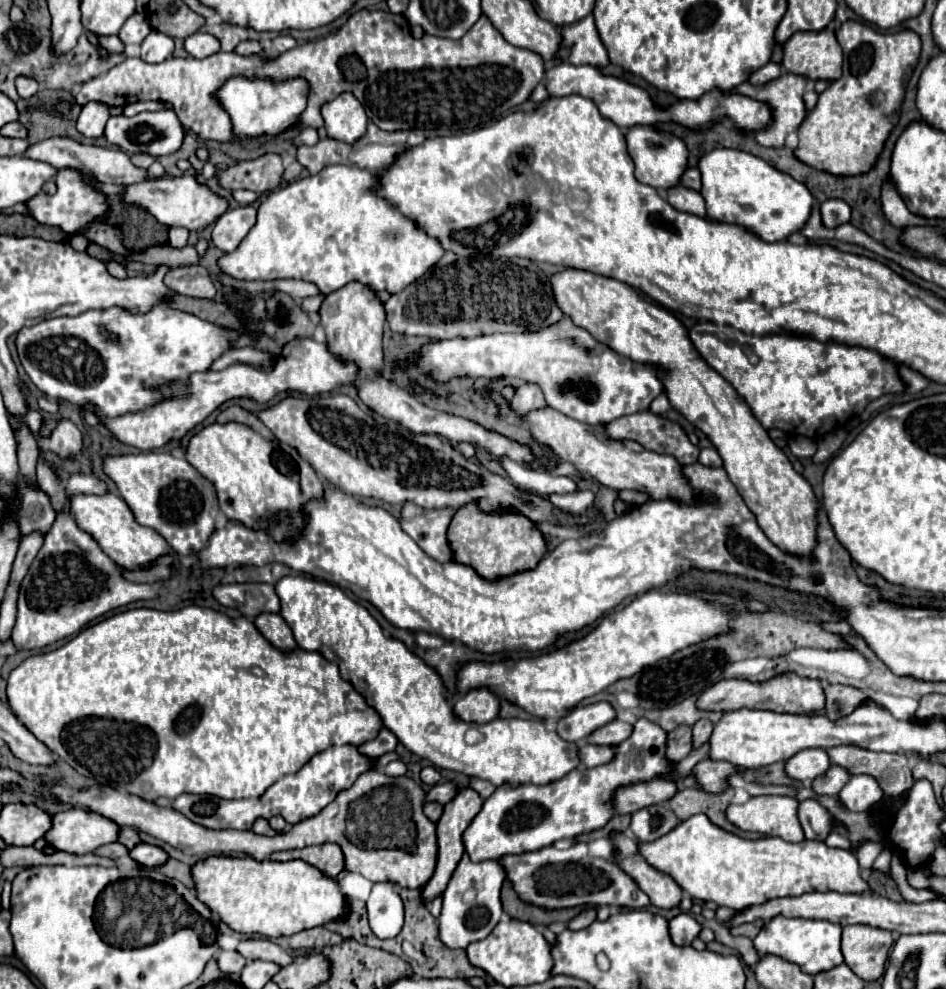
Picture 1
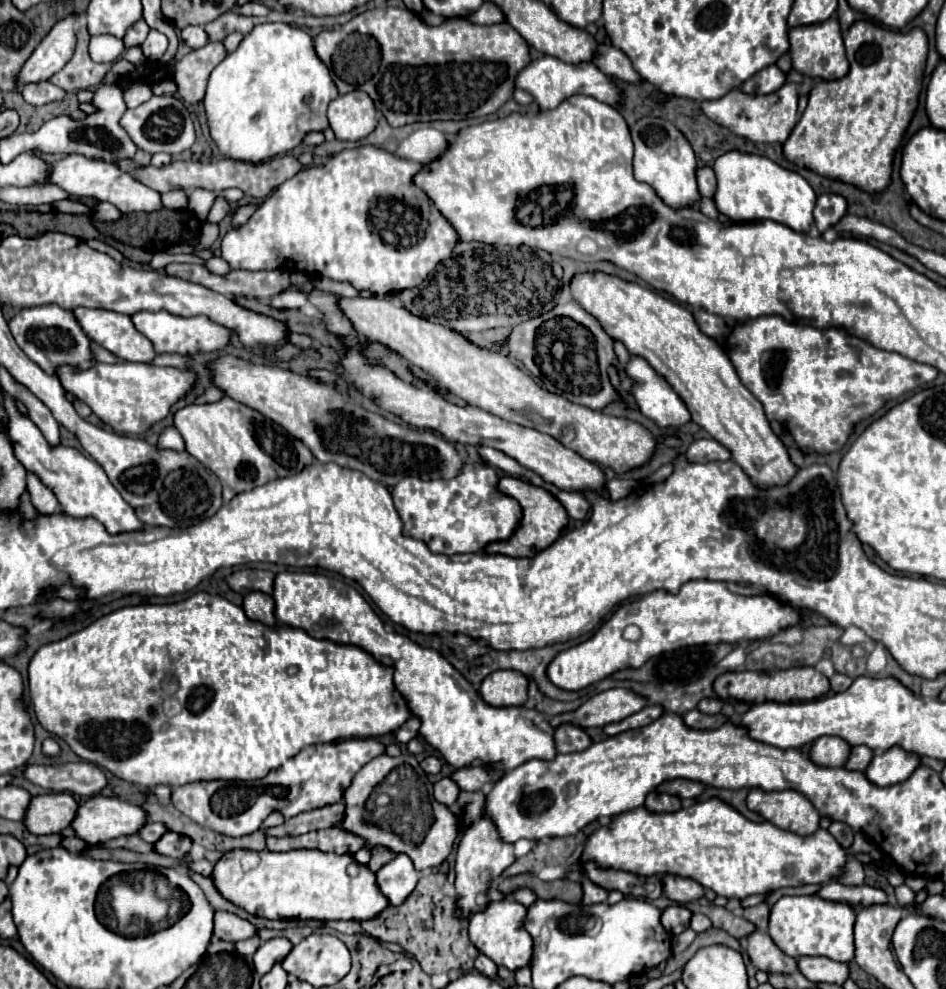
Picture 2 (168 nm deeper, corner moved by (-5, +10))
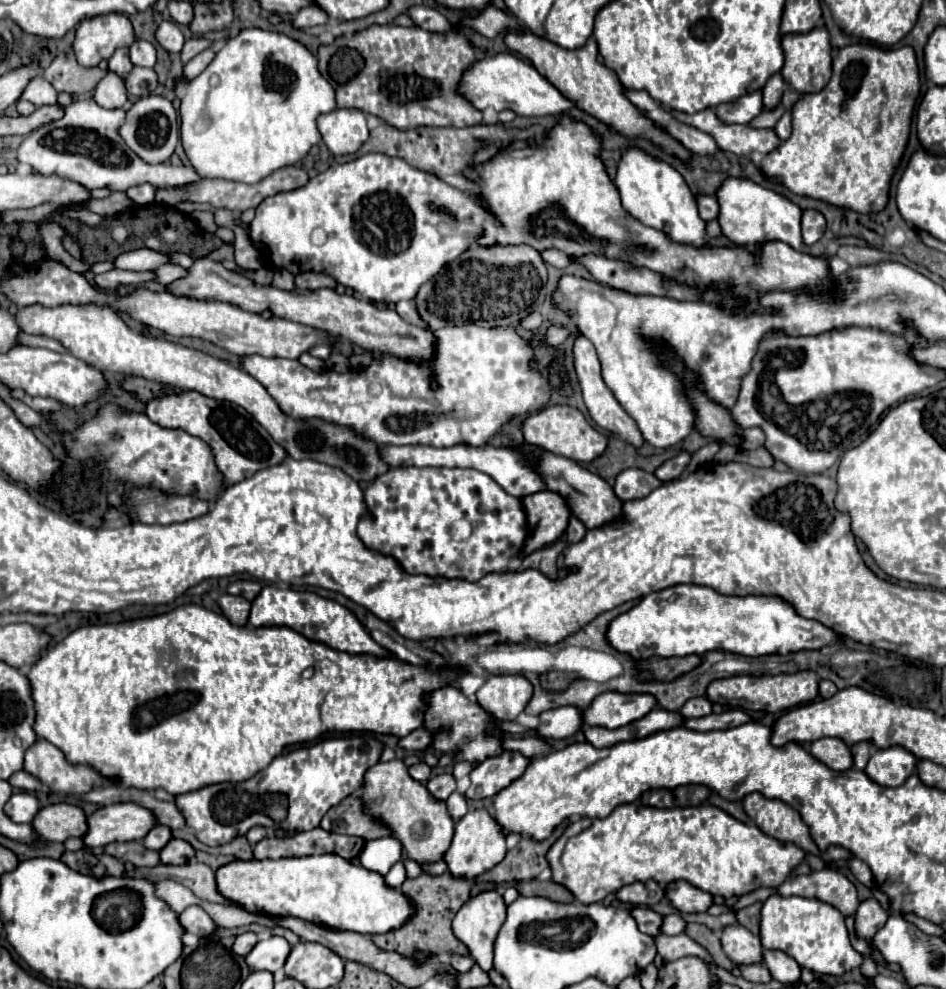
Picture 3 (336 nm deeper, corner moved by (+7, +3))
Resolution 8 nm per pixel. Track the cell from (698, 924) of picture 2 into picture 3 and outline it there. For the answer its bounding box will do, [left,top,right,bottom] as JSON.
[662,913,684,935]

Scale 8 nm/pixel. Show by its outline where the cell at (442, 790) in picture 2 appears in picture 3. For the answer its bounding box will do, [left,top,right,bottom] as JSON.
[426,773,456,799]

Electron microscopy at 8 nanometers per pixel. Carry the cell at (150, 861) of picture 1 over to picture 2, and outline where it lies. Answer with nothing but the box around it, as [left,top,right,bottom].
[154,832,192,860]

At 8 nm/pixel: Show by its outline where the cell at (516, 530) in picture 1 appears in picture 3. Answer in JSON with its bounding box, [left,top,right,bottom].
[520,491,572,557]

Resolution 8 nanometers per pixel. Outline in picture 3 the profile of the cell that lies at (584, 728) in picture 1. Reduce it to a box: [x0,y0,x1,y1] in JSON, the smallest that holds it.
[584,693,658,729]

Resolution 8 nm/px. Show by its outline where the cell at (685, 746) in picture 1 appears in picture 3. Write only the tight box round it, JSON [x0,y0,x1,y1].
[684,709,752,731]

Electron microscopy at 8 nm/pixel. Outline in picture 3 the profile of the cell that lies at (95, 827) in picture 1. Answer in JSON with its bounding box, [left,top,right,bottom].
[84,803,156,847]

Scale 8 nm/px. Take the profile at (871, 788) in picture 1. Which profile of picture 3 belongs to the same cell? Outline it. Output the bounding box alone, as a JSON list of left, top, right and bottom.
[866,745,916,787]

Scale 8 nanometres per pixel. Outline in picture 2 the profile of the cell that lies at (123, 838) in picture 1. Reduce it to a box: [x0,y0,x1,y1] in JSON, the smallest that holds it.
[138,822,166,844]

